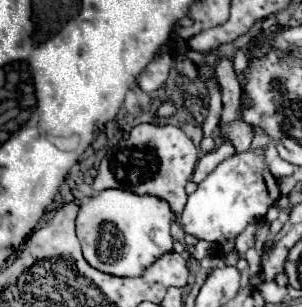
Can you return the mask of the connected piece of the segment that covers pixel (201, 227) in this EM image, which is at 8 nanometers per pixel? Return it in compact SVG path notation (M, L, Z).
M263 150L233 154L221 162L189 196L181 212L181 228L199 240L215 242L219 252L229 252L235 248L235 238L245 230L245 226L249 222L259 222L277 198L279 184L269 172Z

